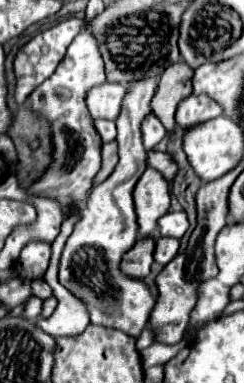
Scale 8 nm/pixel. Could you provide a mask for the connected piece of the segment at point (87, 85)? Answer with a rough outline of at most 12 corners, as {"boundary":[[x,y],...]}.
{"boundary":[[85,28],[27,100],[51,120],[53,164],[31,186],[63,212],[87,200],[101,144],[85,98],[105,82]]}

